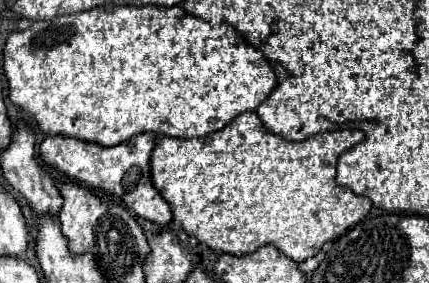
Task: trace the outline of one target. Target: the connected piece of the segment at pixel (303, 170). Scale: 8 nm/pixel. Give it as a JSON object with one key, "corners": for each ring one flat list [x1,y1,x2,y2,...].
{"corners":[[243,113,233,119,225,129,199,137,177,139,161,137,151,157,151,177,155,189,165,197,173,209,173,219,181,221,189,235,195,235,211,249,245,255,263,245,277,245,293,261,305,261,319,253,323,243,343,235,349,227,357,225,371,209,371,199,337,185,337,159,343,151,355,147,365,139,361,129,337,129,317,133,305,141,289,141,267,131,259,115]]}

